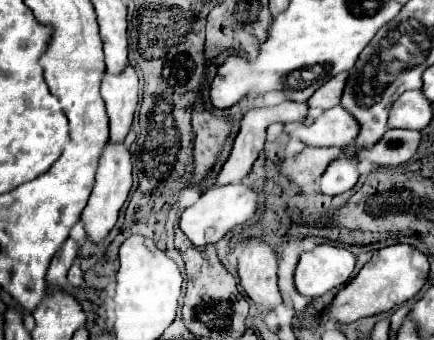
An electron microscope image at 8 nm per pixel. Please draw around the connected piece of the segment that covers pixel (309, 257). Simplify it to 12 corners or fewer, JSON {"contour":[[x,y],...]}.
{"contour":[[320,244],[302,252],[294,286],[324,296],[352,278],[356,256]]}

